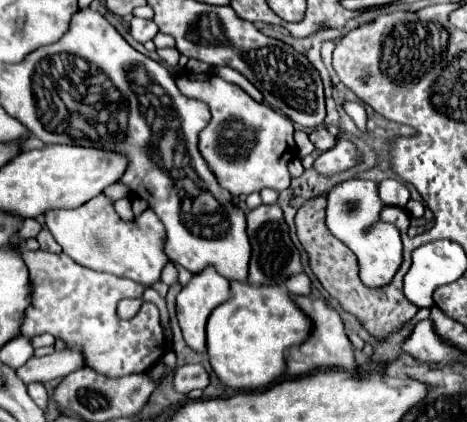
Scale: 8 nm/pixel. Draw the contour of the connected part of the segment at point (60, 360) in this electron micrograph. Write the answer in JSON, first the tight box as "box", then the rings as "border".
{"box":[16,347,84,385],"border":[[[64,347],[62,351],[54,351],[52,355],[32,357],[26,365],[16,369],[16,375],[28,385],[32,381],[52,381],[56,377],[66,377],[72,371],[78,371],[84,365],[84,357],[80,351]]]}

